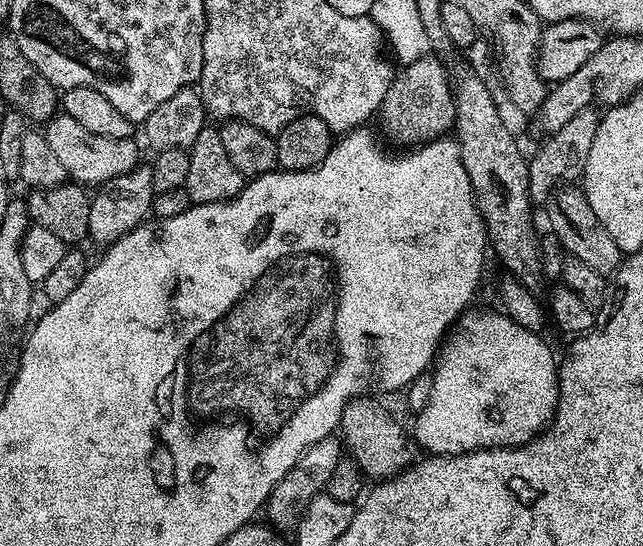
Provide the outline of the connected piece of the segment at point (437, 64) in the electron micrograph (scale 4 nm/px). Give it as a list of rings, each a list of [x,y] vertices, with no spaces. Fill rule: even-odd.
[[[425,54],[418,62],[403,65],[393,75],[392,85],[386,90],[386,98],[380,103],[378,121],[384,132],[400,146],[423,146],[430,140],[441,139],[444,132],[456,122],[453,85],[439,55]]]

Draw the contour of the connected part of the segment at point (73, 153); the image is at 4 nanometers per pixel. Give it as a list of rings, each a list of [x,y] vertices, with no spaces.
[[[57,114],[47,121],[43,129],[46,142],[50,142],[50,151],[58,157],[58,162],[66,166],[69,177],[81,186],[99,186],[118,178],[127,172],[133,172],[141,163],[140,148],[135,139],[102,138],[99,134],[90,134],[83,126],[78,126],[74,118]]]

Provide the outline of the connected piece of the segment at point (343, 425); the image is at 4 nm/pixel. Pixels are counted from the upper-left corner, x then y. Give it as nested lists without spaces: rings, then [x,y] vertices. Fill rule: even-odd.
[[[368,394],[358,396],[344,407],[338,432],[347,455],[356,461],[365,477],[369,481],[379,482],[397,476],[413,463],[414,444],[409,433],[408,436],[404,433],[403,426],[378,401],[371,400],[370,397]]]

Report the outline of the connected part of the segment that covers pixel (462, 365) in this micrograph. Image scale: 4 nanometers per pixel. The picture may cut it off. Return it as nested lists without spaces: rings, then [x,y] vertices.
[[[495,311],[476,312],[473,316],[461,315],[454,331],[443,341],[442,347],[439,349],[438,359],[435,361],[434,371],[431,373],[430,398],[426,402],[426,406],[415,413],[416,436],[414,432],[414,440],[419,447],[421,444],[425,448],[425,453],[433,456],[461,456],[467,452],[478,452],[481,448],[517,448],[520,444],[529,444],[534,437],[539,436],[552,423],[552,415],[556,413],[556,403],[560,397],[558,356],[552,353],[552,348],[543,340],[543,335],[518,326],[518,322],[514,322],[510,317],[504,315],[503,311]]]

